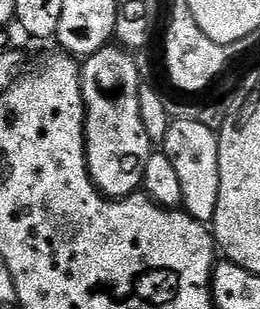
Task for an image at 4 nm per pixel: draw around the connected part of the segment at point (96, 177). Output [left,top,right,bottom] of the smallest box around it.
[80,44,154,198]

